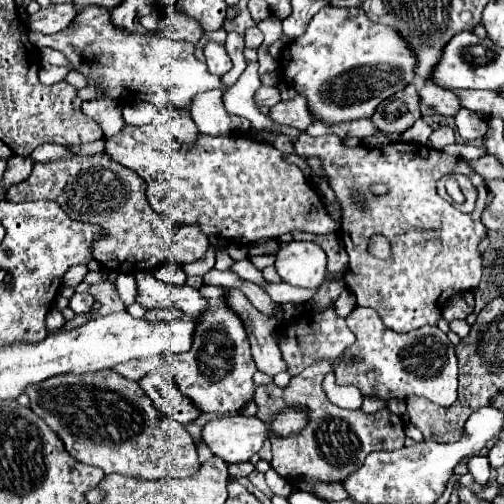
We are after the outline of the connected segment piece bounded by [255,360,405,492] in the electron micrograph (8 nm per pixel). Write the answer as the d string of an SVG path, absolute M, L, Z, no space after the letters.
M317 360L309 368L305 368L299 376L293 376L285 390L275 384L257 386L255 390L255 404L259 408L257 416L263 422L271 422L285 408L299 406L307 410L305 432L287 438L283 436L271 438L271 452L273 452L271 466L287 482L295 484L303 492L313 492L313 480L325 484L343 482L347 476L359 470L359 466L363 466L367 454L375 450L397 450L399 446L405 444L405 424L401 420L399 428L399 416L395 416L391 410L365 414L361 410L343 410L327 400L321 382L331 369L332 363L329 360Z

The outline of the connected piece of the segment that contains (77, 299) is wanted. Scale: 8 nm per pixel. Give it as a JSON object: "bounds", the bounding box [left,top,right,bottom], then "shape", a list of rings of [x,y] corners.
{"bounds":[69,294,93,314],"shape":[[[75,294],[71,300],[69,300],[69,308],[75,312],[75,314],[85,314],[85,312],[91,312],[91,306],[93,306],[93,296],[91,294]]]}

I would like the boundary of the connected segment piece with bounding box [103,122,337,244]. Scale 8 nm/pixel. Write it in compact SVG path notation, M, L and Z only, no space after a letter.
M161 124L129 126L111 138L105 138L105 154L125 168L137 172L147 182L147 198L155 212L171 218L177 224L199 222L203 234L223 240L241 240L251 244L259 238L279 238L291 230L307 230L311 234L329 234L337 228L335 220L325 212L317 190L307 182L299 166L289 164L285 156L271 144L257 142L253 136L207 136L201 134L191 146L175 146L165 142Z

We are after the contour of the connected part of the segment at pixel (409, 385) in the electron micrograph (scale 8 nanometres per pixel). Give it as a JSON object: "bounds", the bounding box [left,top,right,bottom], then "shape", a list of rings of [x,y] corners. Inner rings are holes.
{"bounds":[333,306,457,406],"shape":[[[361,306],[347,316],[347,326],[357,334],[359,342],[341,356],[339,364],[335,364],[333,372],[337,374],[337,382],[357,386],[365,398],[375,396],[385,402],[391,398],[407,398],[411,394],[419,394],[439,406],[451,406],[457,400],[455,346],[437,326],[427,324],[415,332],[399,334],[389,330],[373,308]],[[353,356],[361,362],[349,364]]]}

